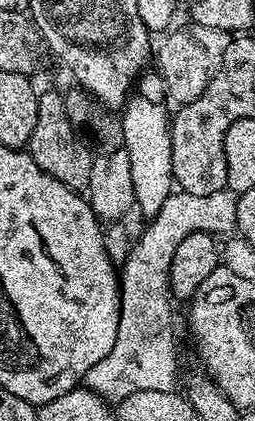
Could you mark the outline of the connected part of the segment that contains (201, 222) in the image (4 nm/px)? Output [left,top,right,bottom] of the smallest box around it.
[82,190,237,402]

